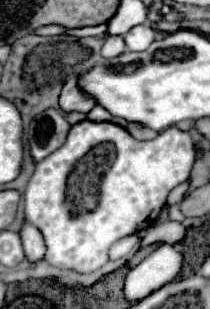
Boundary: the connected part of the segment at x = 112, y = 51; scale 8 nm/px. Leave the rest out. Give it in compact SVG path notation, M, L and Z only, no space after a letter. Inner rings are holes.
M111 35L111 37L107 37L107 41L103 43L103 49L101 49L101 55L103 57L117 57L117 55L121 55L121 53L125 53L125 41L123 41L123 37L121 35Z

